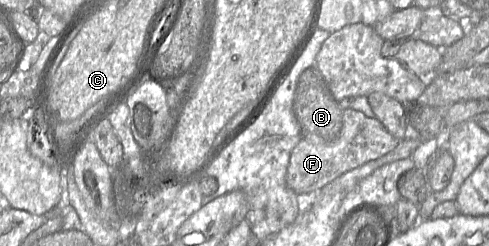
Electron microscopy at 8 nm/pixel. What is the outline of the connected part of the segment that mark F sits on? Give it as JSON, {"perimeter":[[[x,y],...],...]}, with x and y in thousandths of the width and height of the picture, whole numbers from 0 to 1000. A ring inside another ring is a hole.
{"perimeter":[[[706,439],[701,508],[687,569],[669,581],[640,581],[618,561],[599,606],[585,707],[587,752],[622,825],[687,724],[793,626],[818,577],[769,476],[757,480],[736,451]]]}

